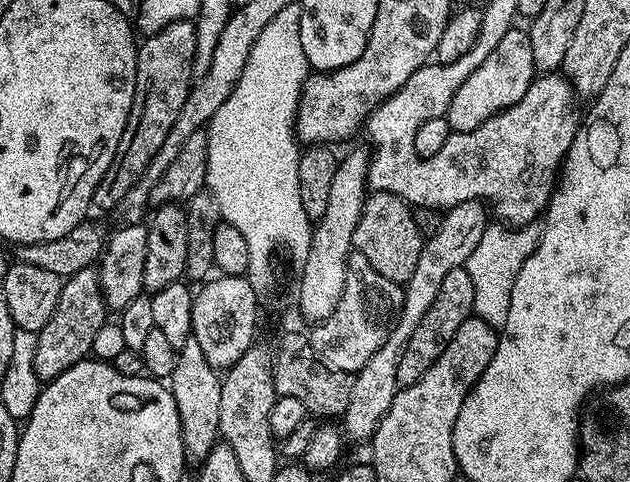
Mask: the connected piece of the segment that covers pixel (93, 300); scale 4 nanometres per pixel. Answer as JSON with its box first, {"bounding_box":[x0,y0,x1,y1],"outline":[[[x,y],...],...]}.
{"bounding_box":[33,268,109,382],"outline":[[[98,268],[82,269],[66,278],[61,299],[57,299],[57,311],[53,311],[49,323],[45,323],[43,330],[38,333],[37,355],[33,357],[33,367],[40,382],[49,382],[61,375],[61,371],[69,371],[69,367],[73,367],[78,361],[88,360],[93,339],[97,339],[97,331],[108,324],[107,316],[109,310],[101,291]]]}

